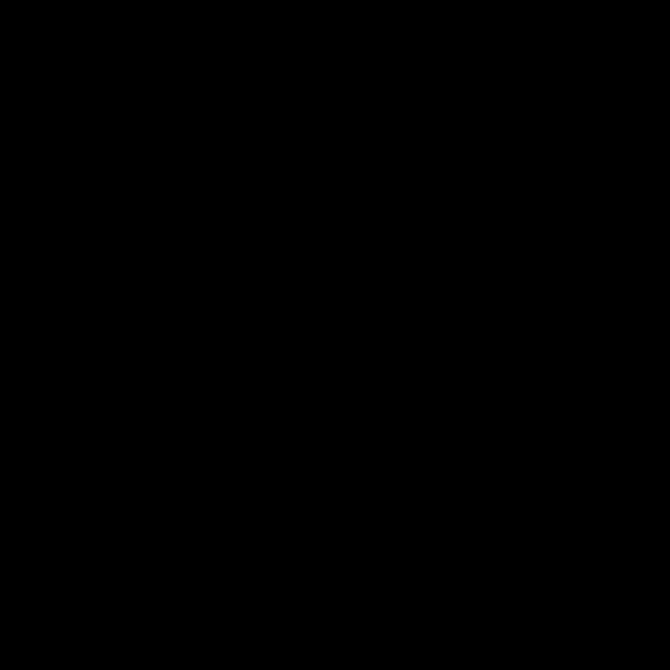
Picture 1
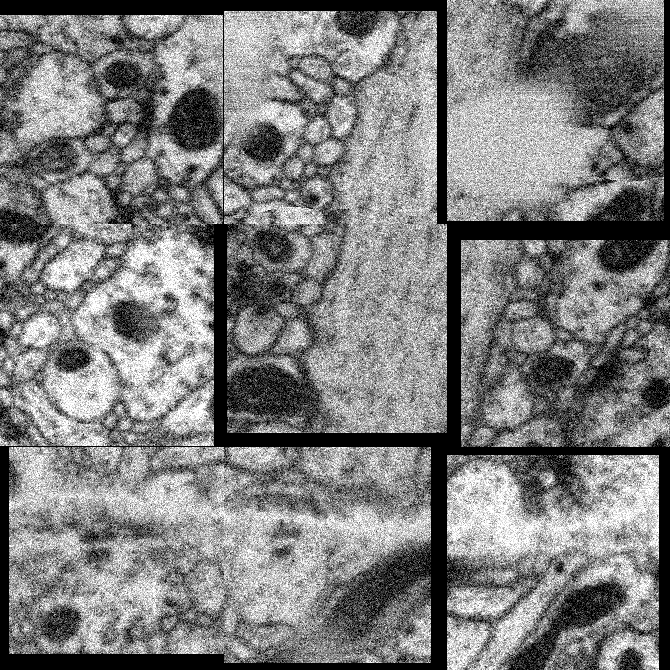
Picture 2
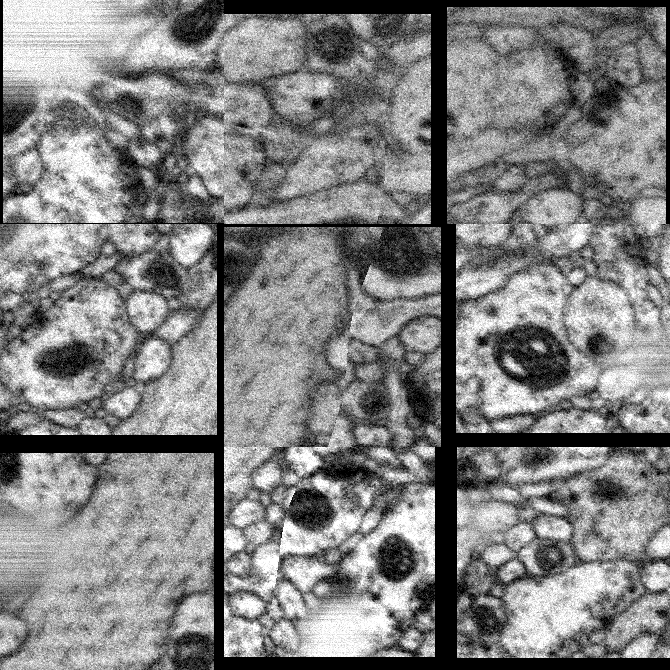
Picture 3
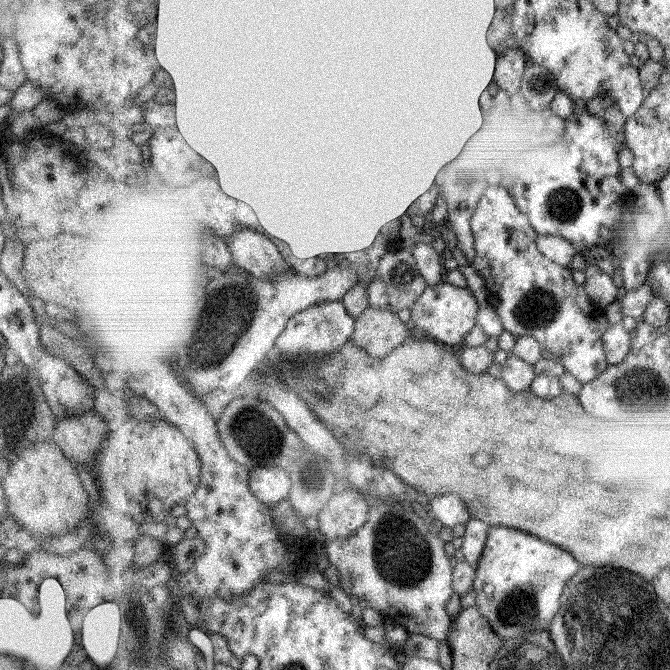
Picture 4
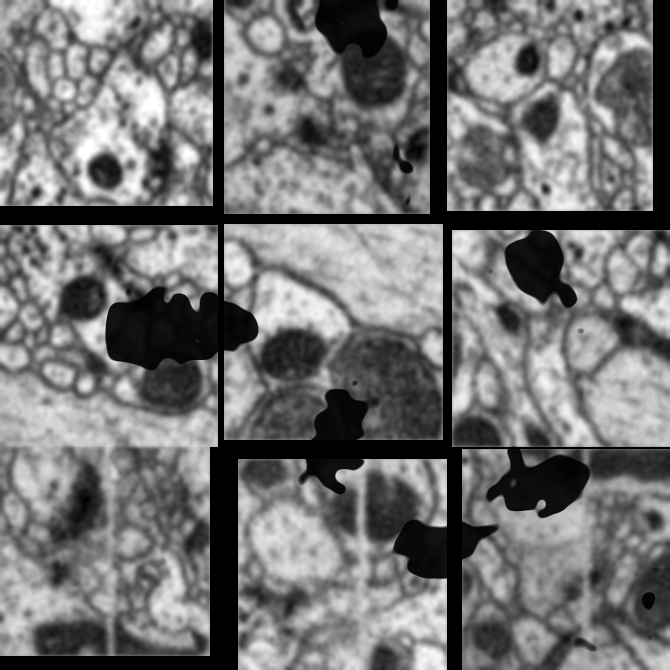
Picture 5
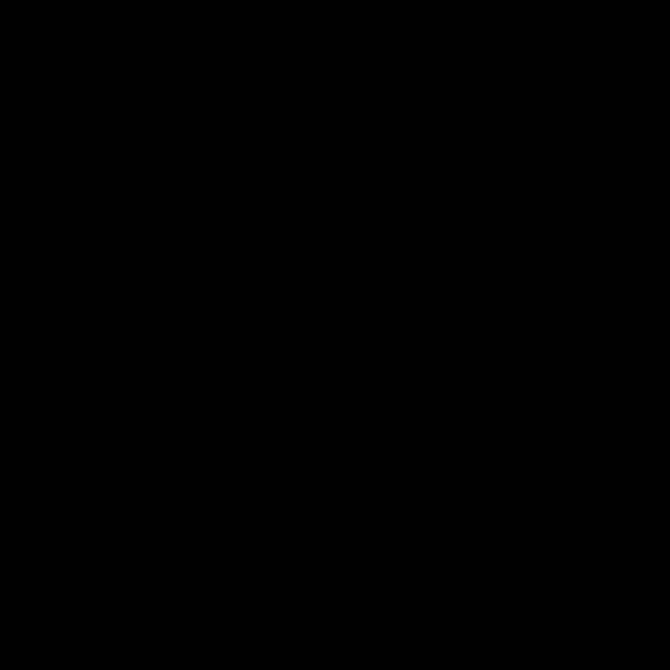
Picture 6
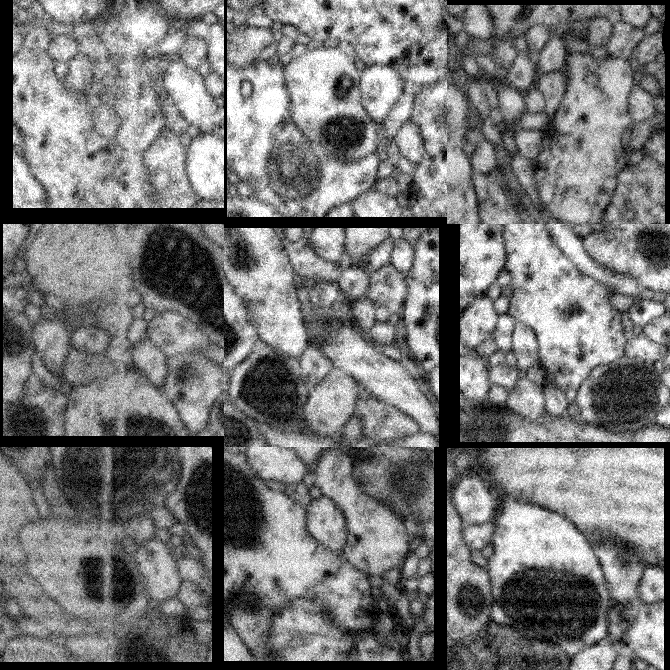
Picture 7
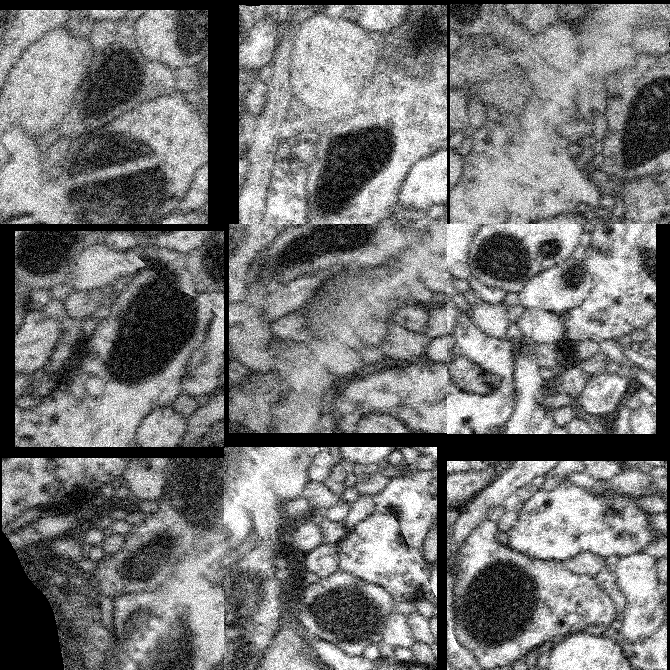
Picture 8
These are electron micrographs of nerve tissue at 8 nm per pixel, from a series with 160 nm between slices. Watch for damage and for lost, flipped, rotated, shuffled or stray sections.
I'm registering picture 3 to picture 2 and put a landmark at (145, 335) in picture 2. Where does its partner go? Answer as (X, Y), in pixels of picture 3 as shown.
(525, 348)

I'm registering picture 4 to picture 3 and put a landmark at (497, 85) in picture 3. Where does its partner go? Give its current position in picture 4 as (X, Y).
(65, 228)

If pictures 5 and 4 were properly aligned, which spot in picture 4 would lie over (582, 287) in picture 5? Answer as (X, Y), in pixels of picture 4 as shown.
(359, 293)

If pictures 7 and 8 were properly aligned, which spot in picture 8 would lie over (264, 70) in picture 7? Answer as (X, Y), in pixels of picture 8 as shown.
(563, 179)

